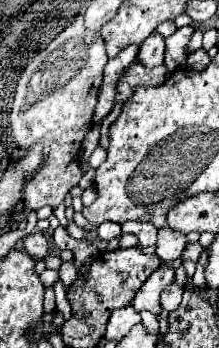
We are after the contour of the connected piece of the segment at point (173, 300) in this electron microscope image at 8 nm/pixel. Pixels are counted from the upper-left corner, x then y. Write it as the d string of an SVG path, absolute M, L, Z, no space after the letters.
M171 282L163 292L161 292L161 306L167 312L173 312L179 308L181 304L181 296L183 296L183 286L177 282Z

